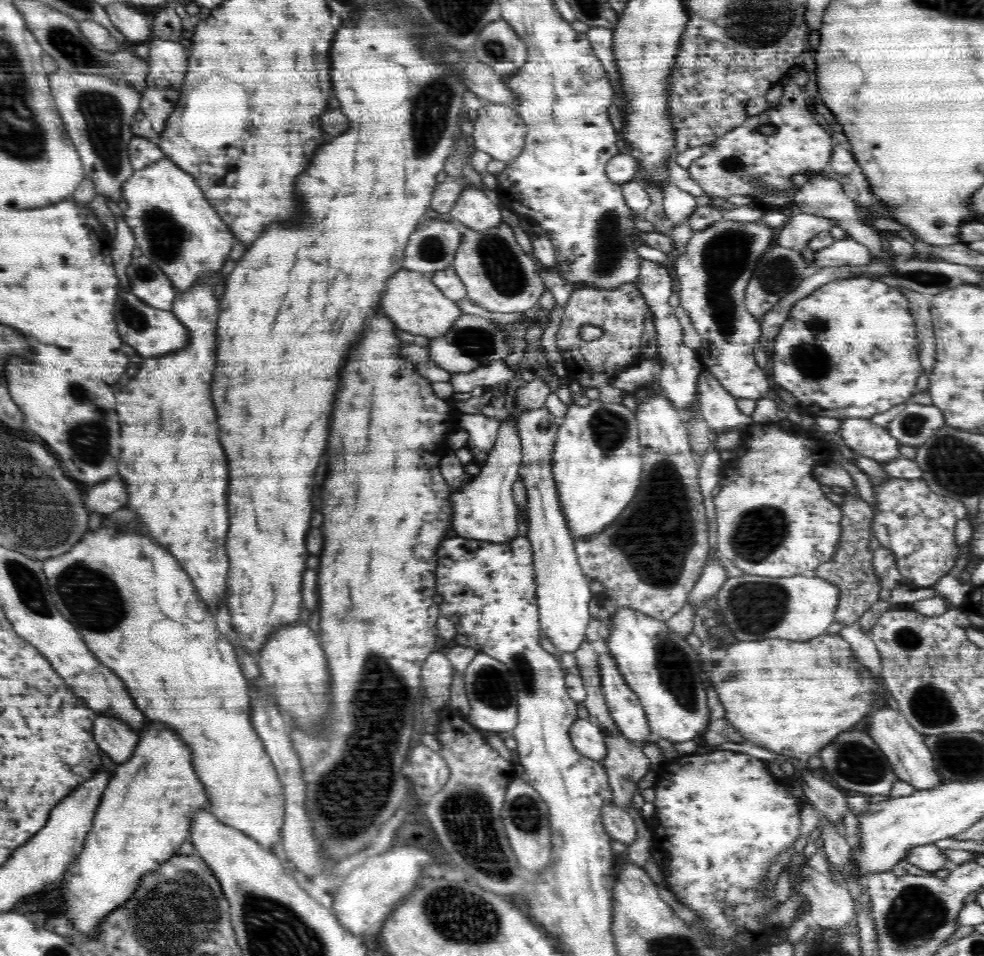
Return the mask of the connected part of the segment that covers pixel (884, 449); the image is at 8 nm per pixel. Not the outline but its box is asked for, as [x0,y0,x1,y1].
[840,420,901,464]

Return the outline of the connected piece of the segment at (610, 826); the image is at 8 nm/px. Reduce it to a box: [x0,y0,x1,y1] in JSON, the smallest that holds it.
[603,804,636,846]

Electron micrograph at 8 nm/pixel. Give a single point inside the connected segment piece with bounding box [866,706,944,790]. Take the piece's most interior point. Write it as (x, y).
(906, 751)

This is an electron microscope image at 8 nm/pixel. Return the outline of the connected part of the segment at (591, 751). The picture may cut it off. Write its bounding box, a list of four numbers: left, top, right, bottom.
[571,719,607,762]

